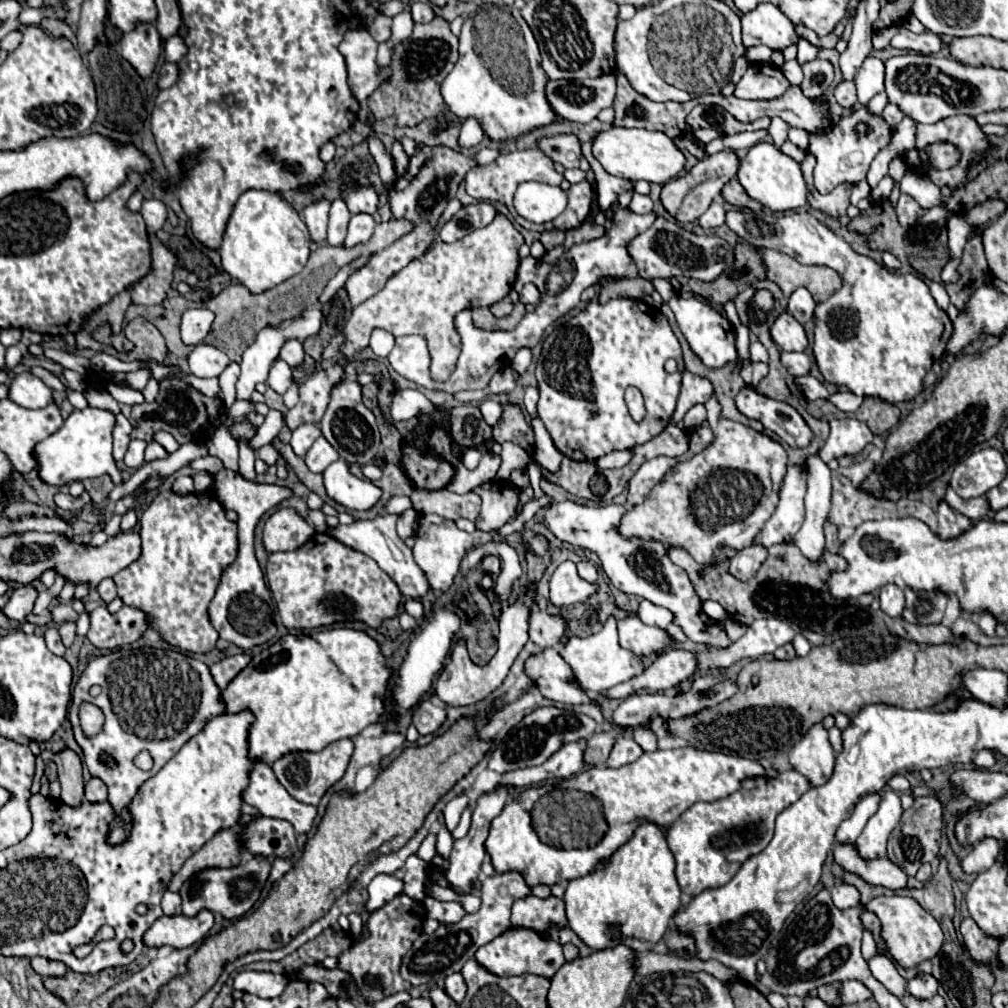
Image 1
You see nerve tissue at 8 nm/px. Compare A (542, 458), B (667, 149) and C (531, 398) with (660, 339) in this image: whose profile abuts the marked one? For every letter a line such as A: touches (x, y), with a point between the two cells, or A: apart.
A: touches (550, 435)
B: apart
C: touches (537, 400)

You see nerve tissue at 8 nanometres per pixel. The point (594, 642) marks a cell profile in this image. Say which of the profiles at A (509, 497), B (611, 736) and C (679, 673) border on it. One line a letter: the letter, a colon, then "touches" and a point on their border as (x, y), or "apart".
A: apart
B: apart
C: touches (626, 680)

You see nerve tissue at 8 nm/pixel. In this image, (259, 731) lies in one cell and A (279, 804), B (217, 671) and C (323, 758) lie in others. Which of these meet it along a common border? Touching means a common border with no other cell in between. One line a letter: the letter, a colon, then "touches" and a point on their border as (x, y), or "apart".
A: touches (263, 761)
B: touches (240, 671)
C: touches (311, 750)

